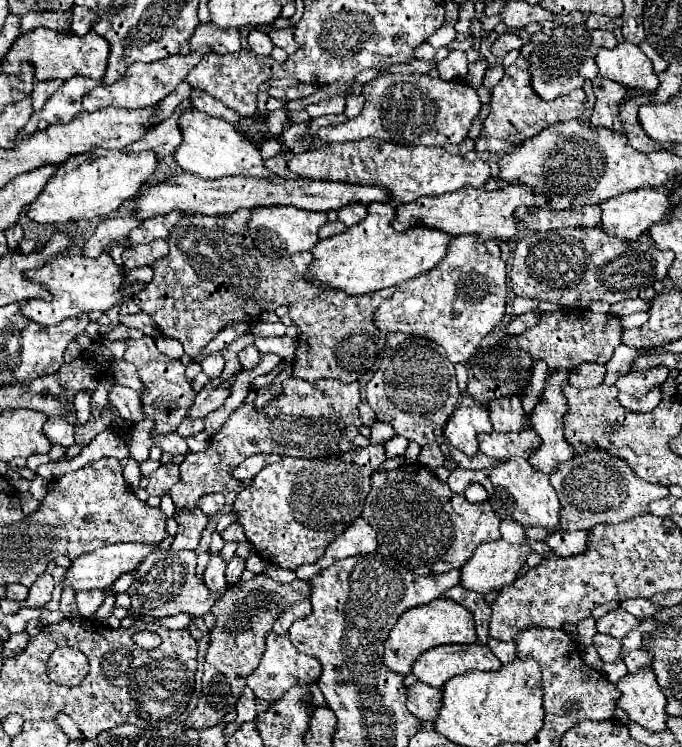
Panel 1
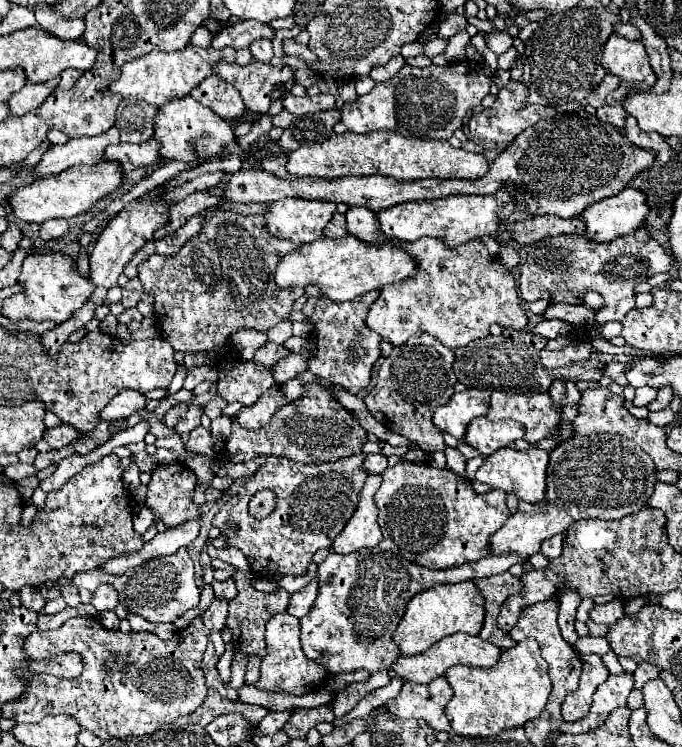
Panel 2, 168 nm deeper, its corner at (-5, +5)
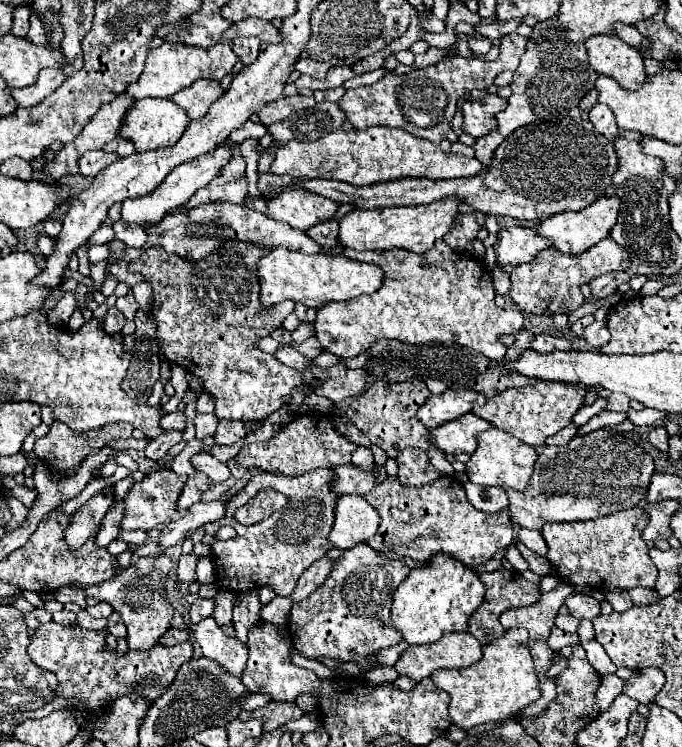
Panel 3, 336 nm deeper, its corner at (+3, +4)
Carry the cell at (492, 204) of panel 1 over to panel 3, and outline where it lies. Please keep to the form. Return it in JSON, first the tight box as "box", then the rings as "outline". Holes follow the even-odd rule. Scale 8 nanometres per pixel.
{"box":[337,197,459,253],"outline":[[[445,197],[429,205],[419,207],[383,207],[383,209],[353,209],[339,221],[337,241],[343,247],[355,251],[385,251],[385,249],[407,249],[413,253],[425,253],[437,239],[443,239],[451,231],[459,207],[459,199]]]}

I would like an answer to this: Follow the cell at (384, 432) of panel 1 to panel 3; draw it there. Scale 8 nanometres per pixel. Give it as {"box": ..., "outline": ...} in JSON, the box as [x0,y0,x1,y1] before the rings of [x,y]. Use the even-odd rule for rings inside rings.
{"box":[351,447,373,471],"outline":[[[359,447],[359,449],[353,453],[353,461],[351,461],[351,463],[357,465],[359,469],[363,469],[363,471],[371,471],[371,467],[373,467],[373,453],[371,453],[371,449]]]}

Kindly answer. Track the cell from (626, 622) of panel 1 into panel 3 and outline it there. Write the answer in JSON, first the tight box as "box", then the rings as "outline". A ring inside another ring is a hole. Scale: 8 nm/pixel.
{"box":[565,593,601,619],"outline":[[[581,593],[569,595],[565,599],[565,607],[569,609],[569,613],[573,617],[579,617],[579,619],[593,619],[601,611],[601,605],[597,599],[589,597],[589,595],[581,595]]]}

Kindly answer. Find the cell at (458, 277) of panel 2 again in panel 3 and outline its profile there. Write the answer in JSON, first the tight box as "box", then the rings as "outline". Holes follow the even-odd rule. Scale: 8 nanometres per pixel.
{"box":[313,241,523,359],"outline":[[[437,241],[437,245],[421,255],[391,249],[391,251],[353,251],[345,249],[345,257],[377,265],[383,271],[383,285],[371,295],[361,295],[349,299],[347,305],[329,305],[317,311],[317,319],[313,323],[315,337],[323,351],[333,353],[337,357],[357,357],[359,353],[367,351],[371,343],[387,337],[387,339],[401,339],[409,345],[423,345],[429,341],[453,341],[457,345],[475,349],[489,359],[503,359],[507,347],[501,343],[501,335],[513,335],[523,325],[521,311],[503,311],[495,305],[495,289],[491,283],[489,271],[469,255],[457,255],[445,241]]]}

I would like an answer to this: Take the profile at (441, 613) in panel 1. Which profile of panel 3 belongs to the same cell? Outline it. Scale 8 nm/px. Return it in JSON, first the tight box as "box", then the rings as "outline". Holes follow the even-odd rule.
{"box":[391,555,485,645],"outline":[[[433,555],[423,569],[411,569],[407,579],[397,587],[393,595],[391,619],[409,645],[435,643],[445,633],[467,631],[467,621],[483,603],[483,597],[485,585],[473,569],[461,565],[455,557]]]}

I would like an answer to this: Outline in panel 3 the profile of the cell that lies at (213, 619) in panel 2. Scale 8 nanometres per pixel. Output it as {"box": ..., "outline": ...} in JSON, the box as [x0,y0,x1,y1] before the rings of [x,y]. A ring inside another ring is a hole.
{"box":[191,617,249,677],"outline":[[[213,617],[191,625],[191,631],[207,659],[219,661],[229,673],[237,677],[243,673],[249,649],[237,637],[227,637],[221,627],[213,621]]]}

